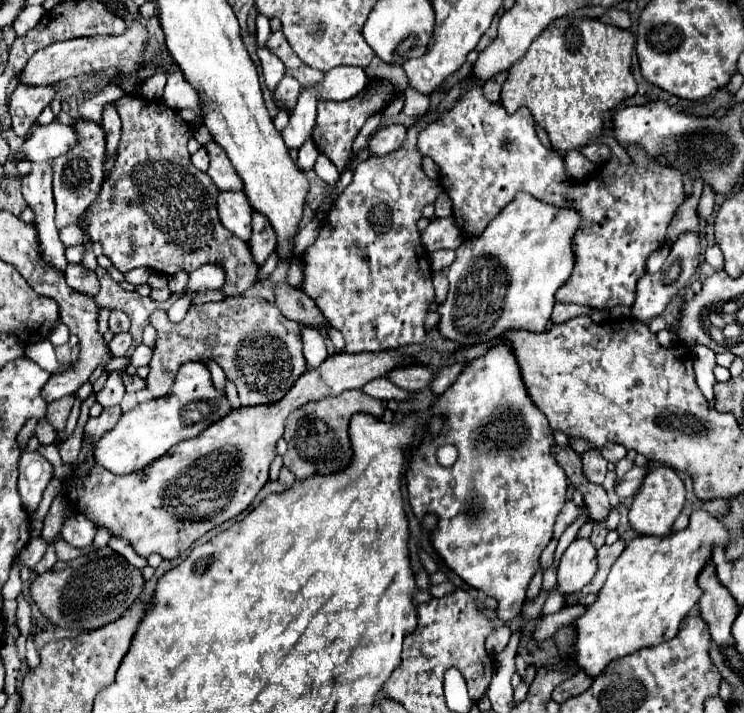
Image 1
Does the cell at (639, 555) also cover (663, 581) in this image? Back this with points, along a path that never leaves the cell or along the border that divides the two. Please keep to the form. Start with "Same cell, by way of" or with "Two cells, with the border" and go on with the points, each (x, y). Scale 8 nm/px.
Same cell, by way of (650, 570)

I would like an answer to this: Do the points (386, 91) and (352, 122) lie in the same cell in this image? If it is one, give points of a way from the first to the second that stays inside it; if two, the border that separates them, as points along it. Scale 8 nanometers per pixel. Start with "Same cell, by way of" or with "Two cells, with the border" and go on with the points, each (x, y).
Same cell, by way of (367, 106)

